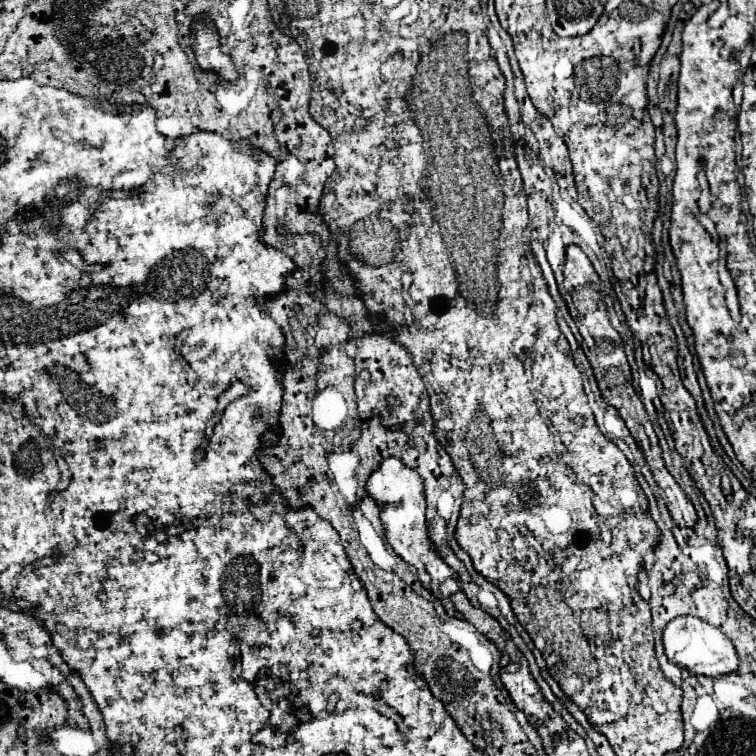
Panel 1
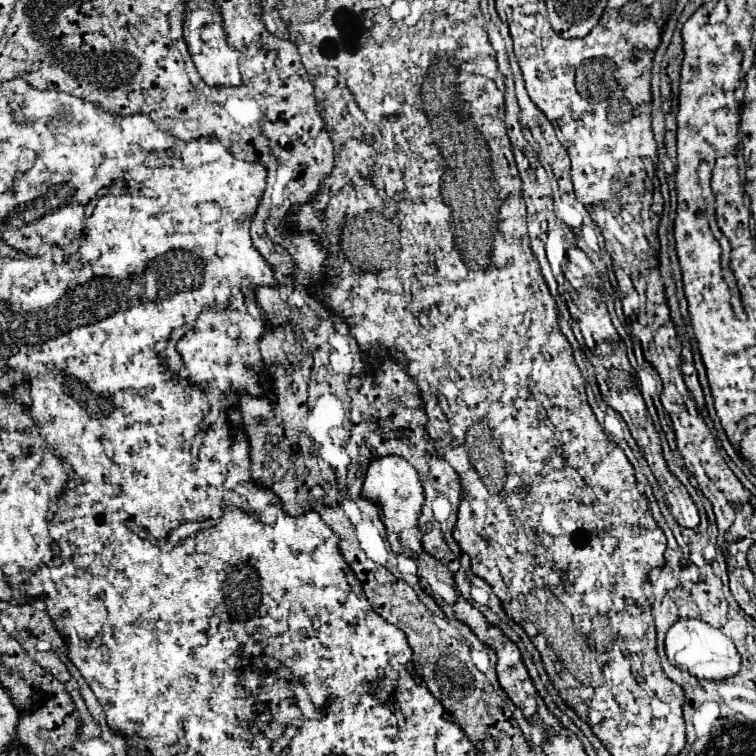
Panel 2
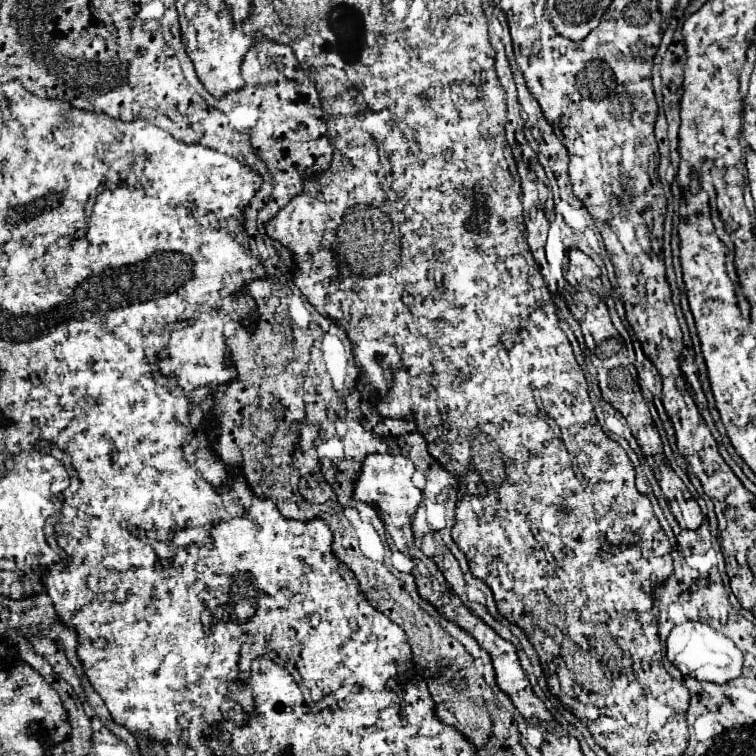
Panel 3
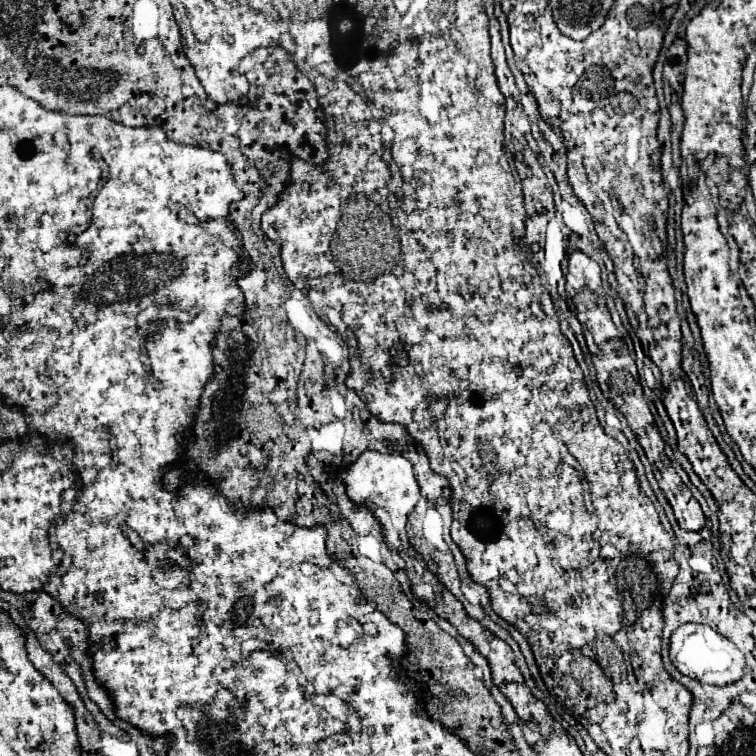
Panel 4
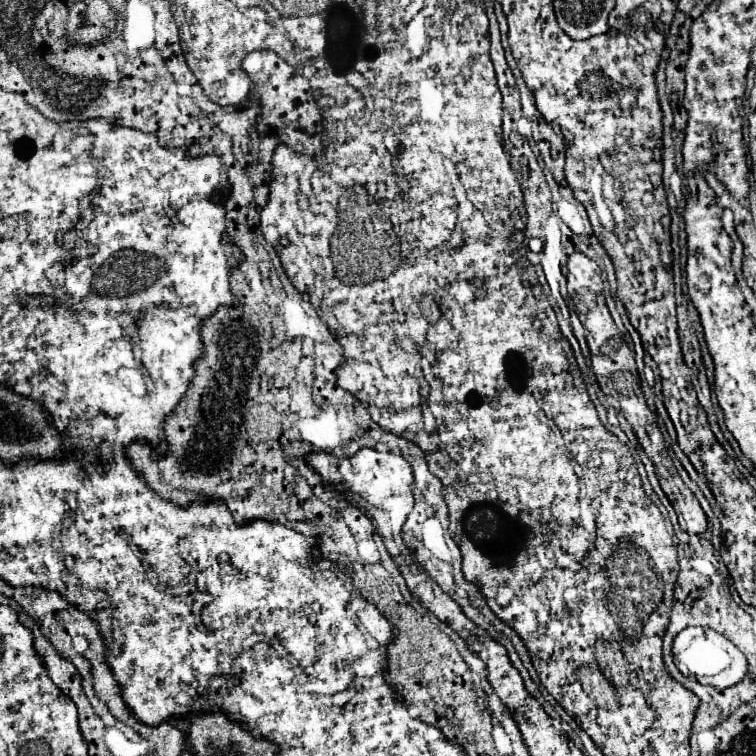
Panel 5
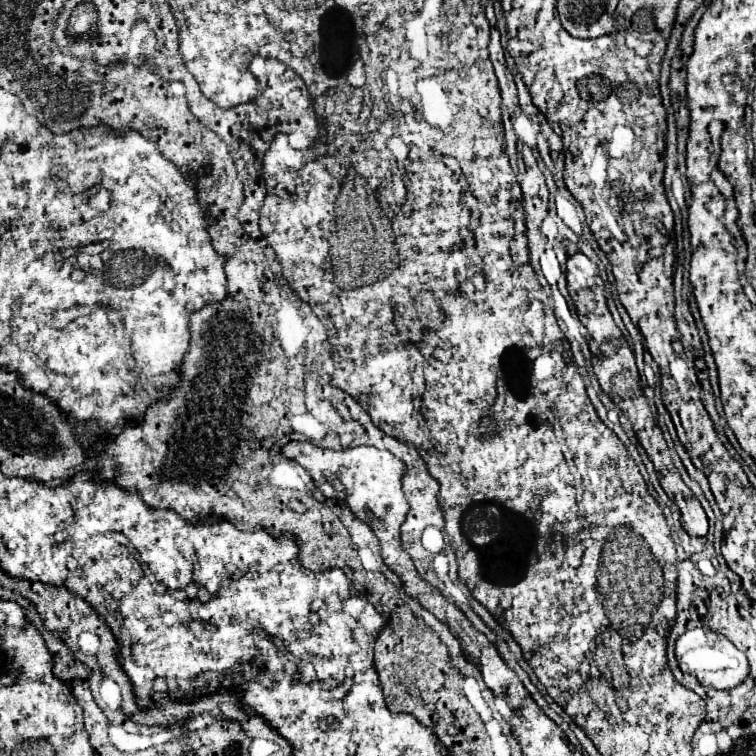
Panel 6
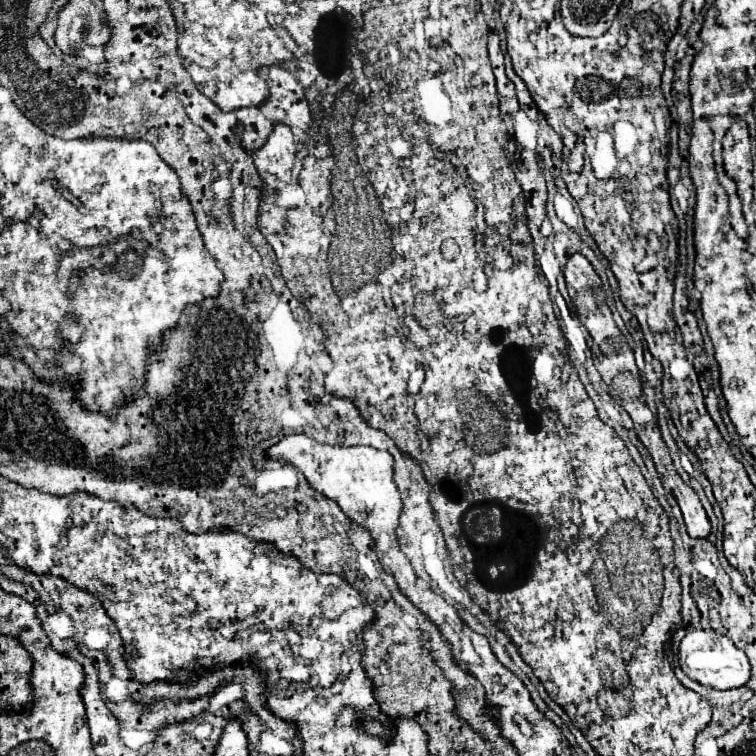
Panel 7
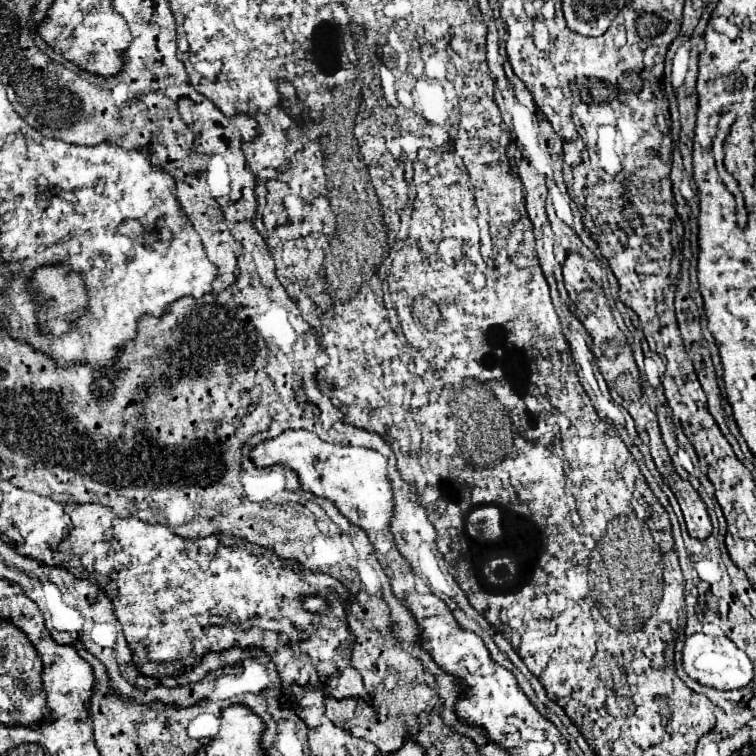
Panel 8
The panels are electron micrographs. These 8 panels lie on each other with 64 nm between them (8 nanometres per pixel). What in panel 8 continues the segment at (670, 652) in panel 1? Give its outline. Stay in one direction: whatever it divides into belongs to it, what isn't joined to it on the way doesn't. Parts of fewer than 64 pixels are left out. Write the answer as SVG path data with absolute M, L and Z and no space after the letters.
M702 632L698 634L692 634L690 638L686 638L686 644L684 644L684 670L686 674L700 682L702 686L710 686L710 688L716 688L716 690L736 690L736 688L744 688L750 684L752 676L754 676L754 666L750 662L750 658L738 650L734 646L732 640L728 640L726 636L706 636Z

